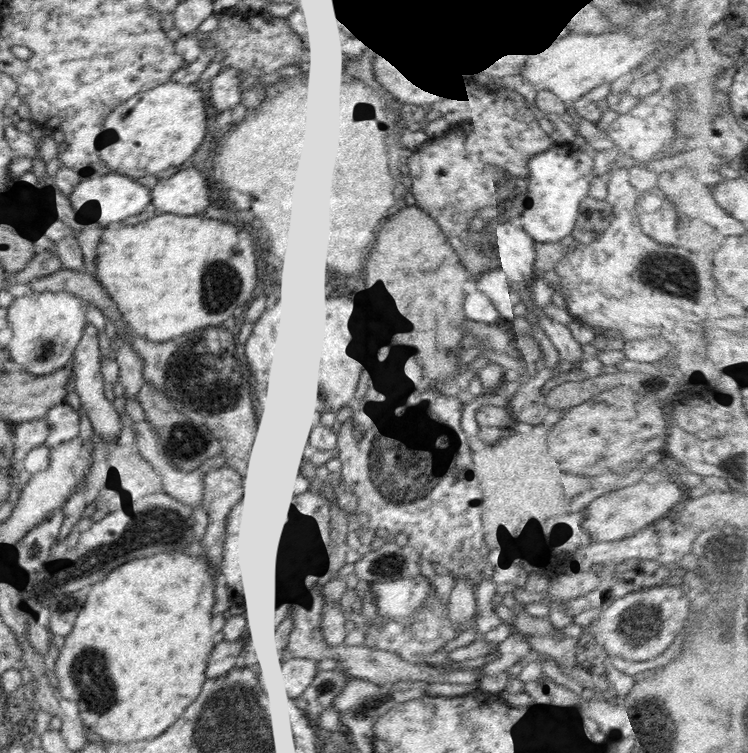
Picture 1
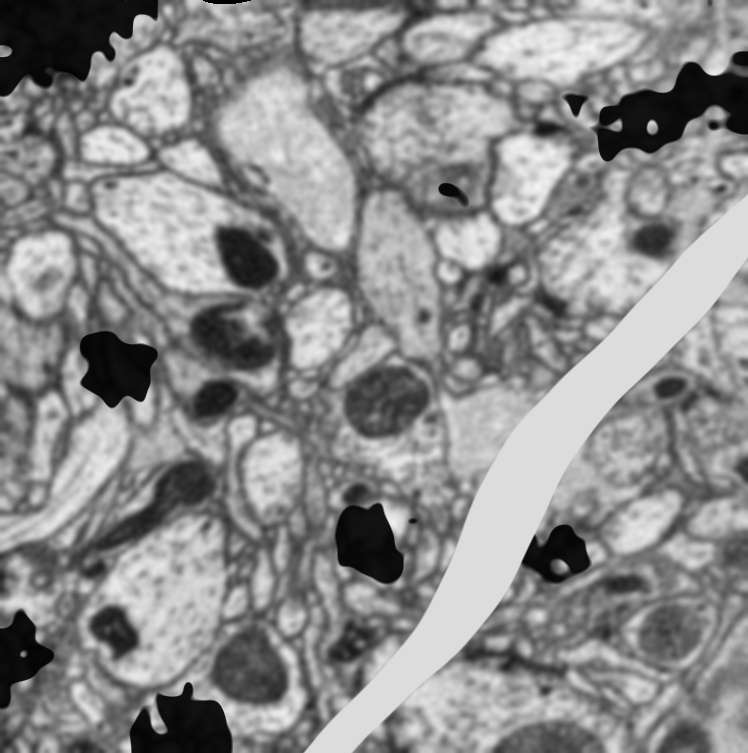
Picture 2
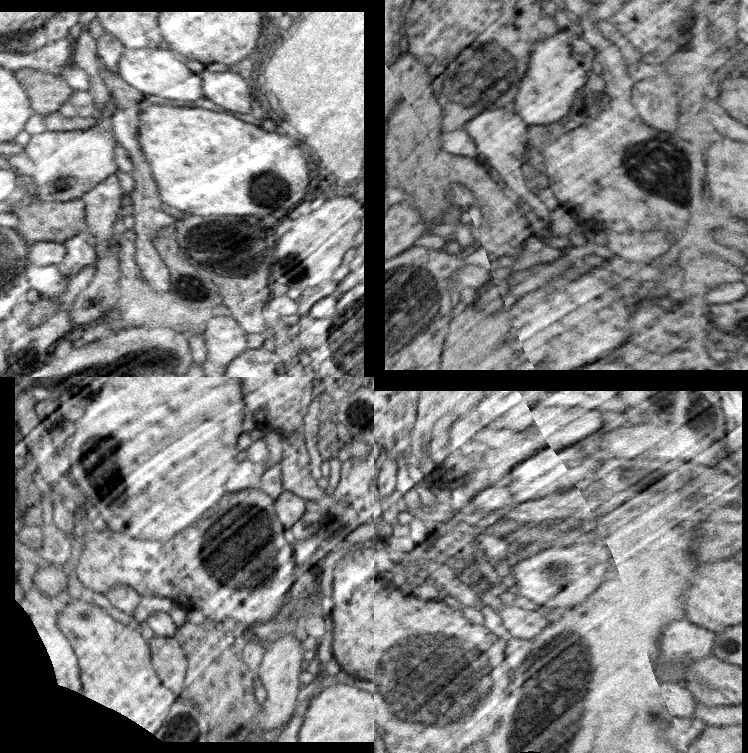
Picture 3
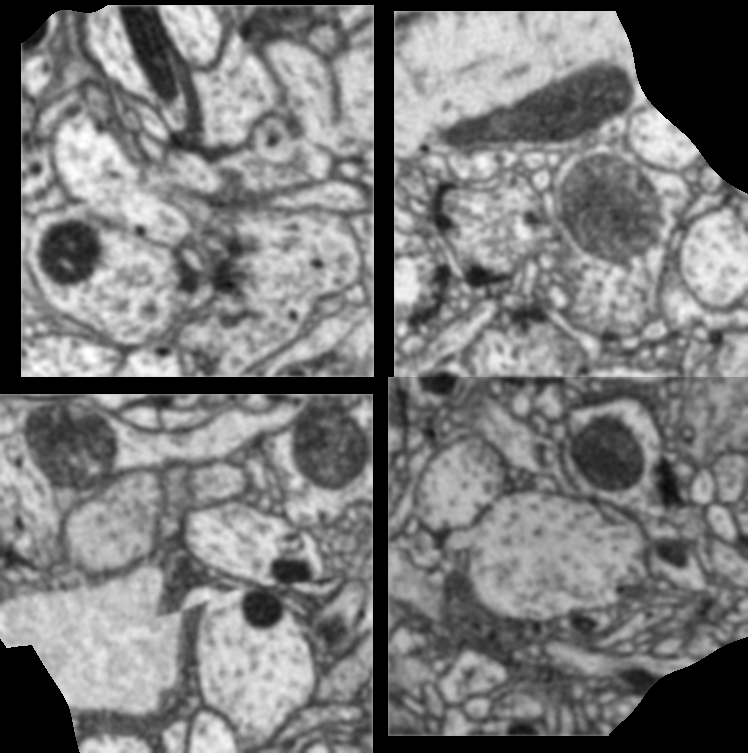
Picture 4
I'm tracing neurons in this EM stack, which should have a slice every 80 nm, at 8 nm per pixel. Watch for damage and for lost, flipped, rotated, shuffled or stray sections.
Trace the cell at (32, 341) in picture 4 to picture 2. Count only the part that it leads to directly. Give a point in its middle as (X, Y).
(532, 164)

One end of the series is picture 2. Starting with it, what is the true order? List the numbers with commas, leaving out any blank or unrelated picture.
2, 1, 3, 4

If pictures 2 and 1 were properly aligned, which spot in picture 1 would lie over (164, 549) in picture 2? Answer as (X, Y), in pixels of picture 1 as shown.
(137, 591)

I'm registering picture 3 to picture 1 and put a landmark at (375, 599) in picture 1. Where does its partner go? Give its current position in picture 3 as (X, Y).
(343, 444)

